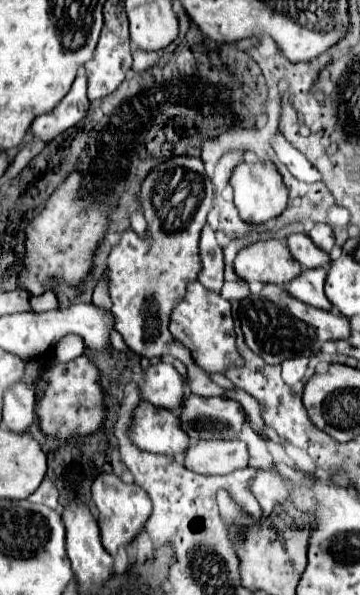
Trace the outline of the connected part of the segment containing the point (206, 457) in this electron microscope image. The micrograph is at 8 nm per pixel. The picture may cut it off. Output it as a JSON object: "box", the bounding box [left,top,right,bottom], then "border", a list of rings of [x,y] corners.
{"box":[183,440,249,474],"border":[[[203,440],[191,442],[183,454],[183,466],[197,474],[229,474],[247,466],[249,452],[239,440]]]}

